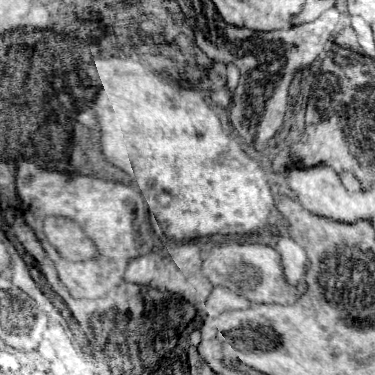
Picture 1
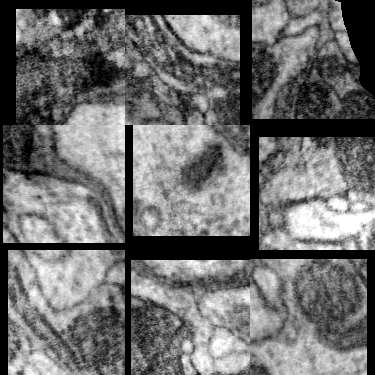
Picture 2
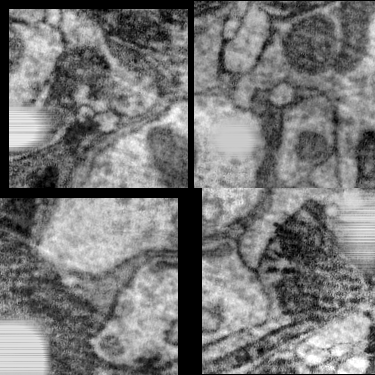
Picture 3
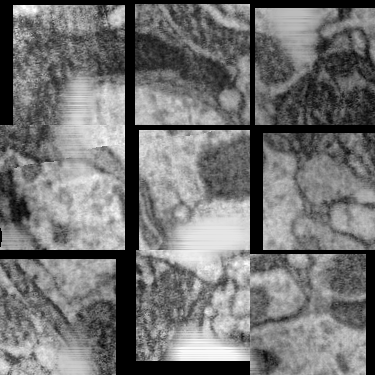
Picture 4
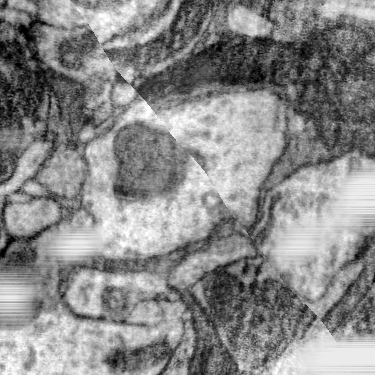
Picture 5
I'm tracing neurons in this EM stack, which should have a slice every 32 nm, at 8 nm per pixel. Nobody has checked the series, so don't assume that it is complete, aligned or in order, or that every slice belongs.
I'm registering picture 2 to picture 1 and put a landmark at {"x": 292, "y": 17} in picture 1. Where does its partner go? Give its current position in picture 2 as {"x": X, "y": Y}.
{"x": 274, "y": 31}

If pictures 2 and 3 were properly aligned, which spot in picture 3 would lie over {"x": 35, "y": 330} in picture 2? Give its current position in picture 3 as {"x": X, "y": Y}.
{"x": 276, "y": 341}

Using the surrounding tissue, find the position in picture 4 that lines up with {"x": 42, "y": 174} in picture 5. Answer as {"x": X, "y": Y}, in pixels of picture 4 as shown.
{"x": 347, "y": 182}

